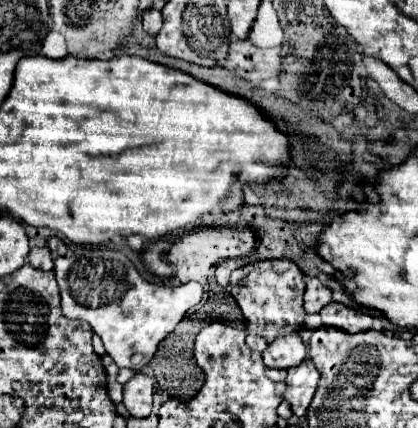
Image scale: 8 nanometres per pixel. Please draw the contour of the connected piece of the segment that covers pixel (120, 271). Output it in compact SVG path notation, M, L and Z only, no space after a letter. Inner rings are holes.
M96 247L96 251L86 255L74 251L58 257L54 261L54 273L60 287L62 313L70 319L90 323L94 333L102 337L106 353L114 359L114 363L134 371L140 371L150 363L158 343L202 297L202 285L198 283L178 287L148 283L120 251L102 247Z

